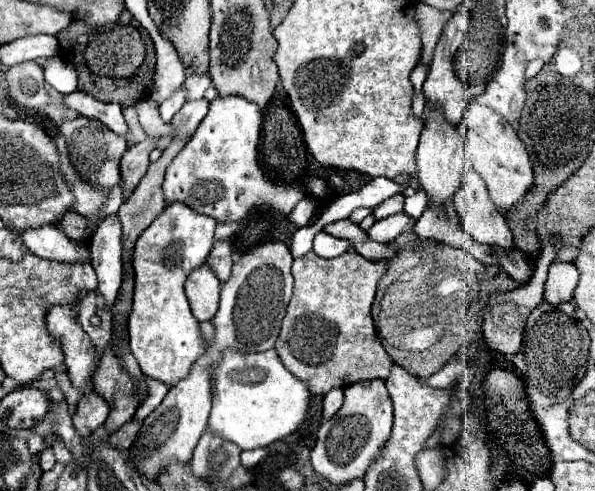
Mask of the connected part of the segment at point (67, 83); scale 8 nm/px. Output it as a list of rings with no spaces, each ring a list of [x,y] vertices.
[[[62,60],[50,62],[44,68],[44,78],[52,88],[56,88],[62,94],[76,90],[76,70],[74,70],[74,66],[70,66]]]

